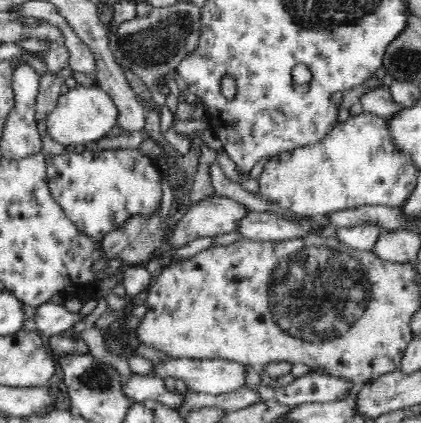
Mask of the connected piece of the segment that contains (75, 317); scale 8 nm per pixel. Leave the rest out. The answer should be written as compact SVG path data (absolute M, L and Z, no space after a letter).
M47 302L35 307L35 324L37 330L45 337L72 335L75 324L82 320L82 315L69 312L63 304Z

